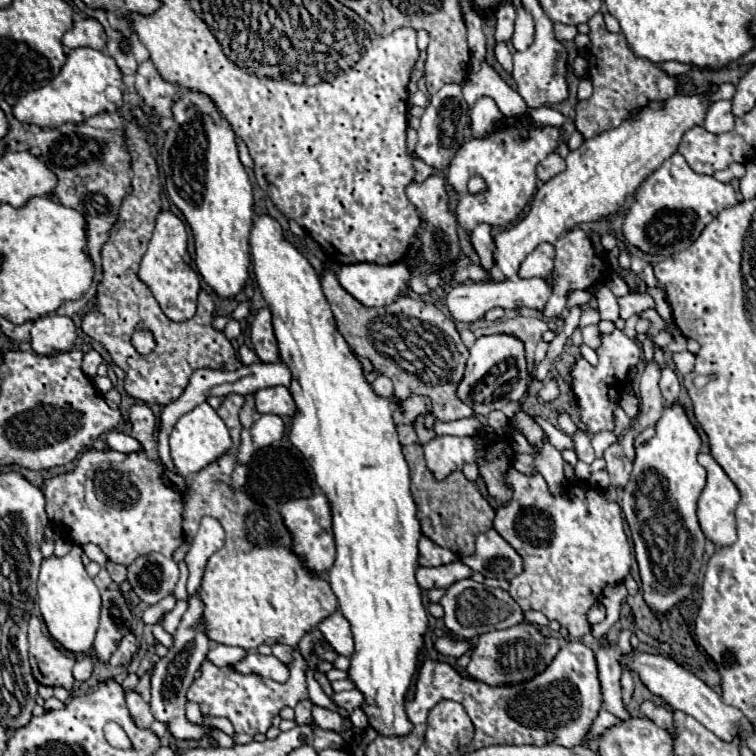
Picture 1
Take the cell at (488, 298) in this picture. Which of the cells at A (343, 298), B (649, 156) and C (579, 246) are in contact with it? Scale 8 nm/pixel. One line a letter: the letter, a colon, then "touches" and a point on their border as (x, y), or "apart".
A: touches (452, 319)
B: touches (503, 279)
C: touches (550, 294)

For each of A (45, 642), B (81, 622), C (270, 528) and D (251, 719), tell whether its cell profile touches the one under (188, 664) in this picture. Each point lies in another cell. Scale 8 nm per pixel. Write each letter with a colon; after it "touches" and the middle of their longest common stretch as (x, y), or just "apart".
A: apart
B: apart
C: touches (203, 618)
D: touches (188, 688)

